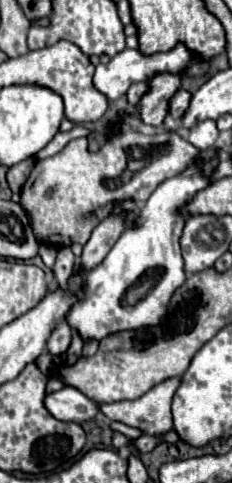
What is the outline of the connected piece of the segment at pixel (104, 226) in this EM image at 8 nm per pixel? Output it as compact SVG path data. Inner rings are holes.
M110 216L104 218L90 234L90 240L84 244L82 254L78 256L78 264L74 268L74 272L78 274L86 274L90 272L94 266L98 266L106 254L110 252L110 248L116 244L118 236L124 230L124 216Z

